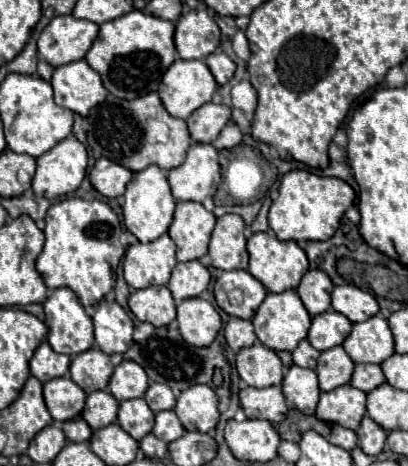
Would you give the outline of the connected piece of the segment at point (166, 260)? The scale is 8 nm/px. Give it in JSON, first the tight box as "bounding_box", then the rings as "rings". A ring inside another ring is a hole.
{"bounding_box":[124,235,176,289],"rings":[[[168,235],[152,243],[136,243],[124,257],[124,279],[134,289],[166,285],[176,265],[176,245]]]}

